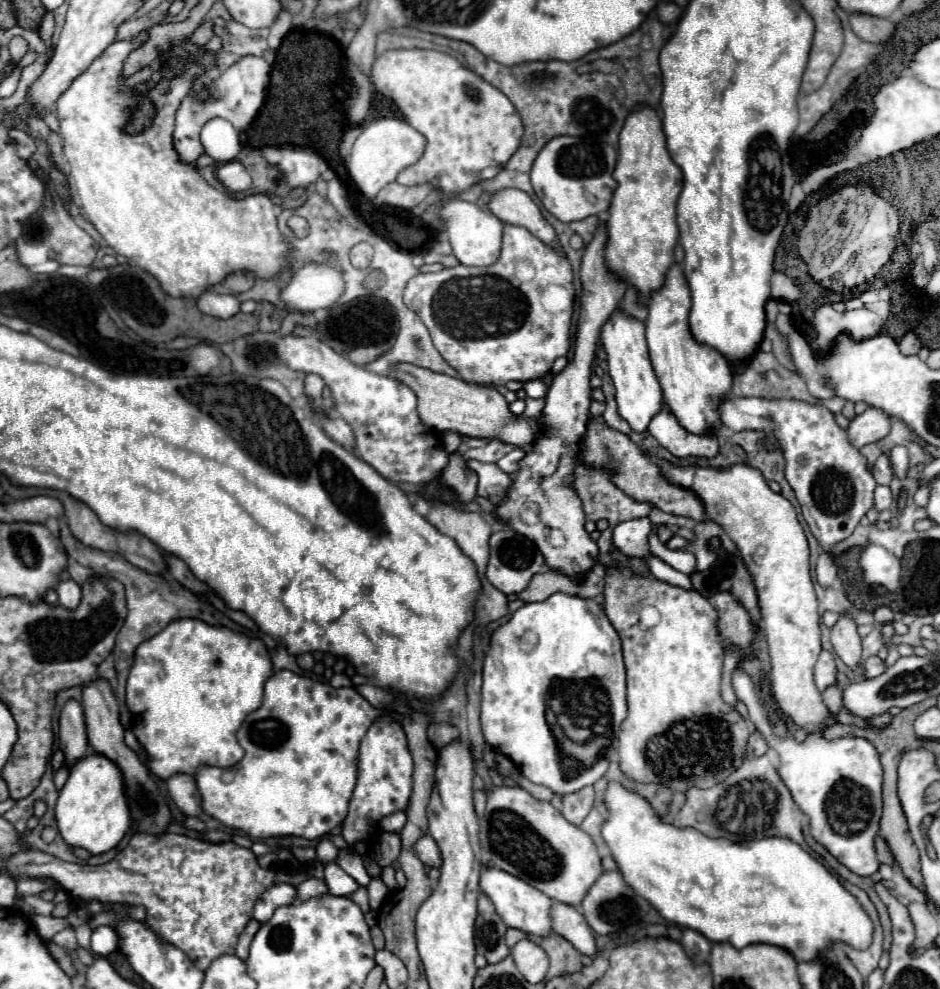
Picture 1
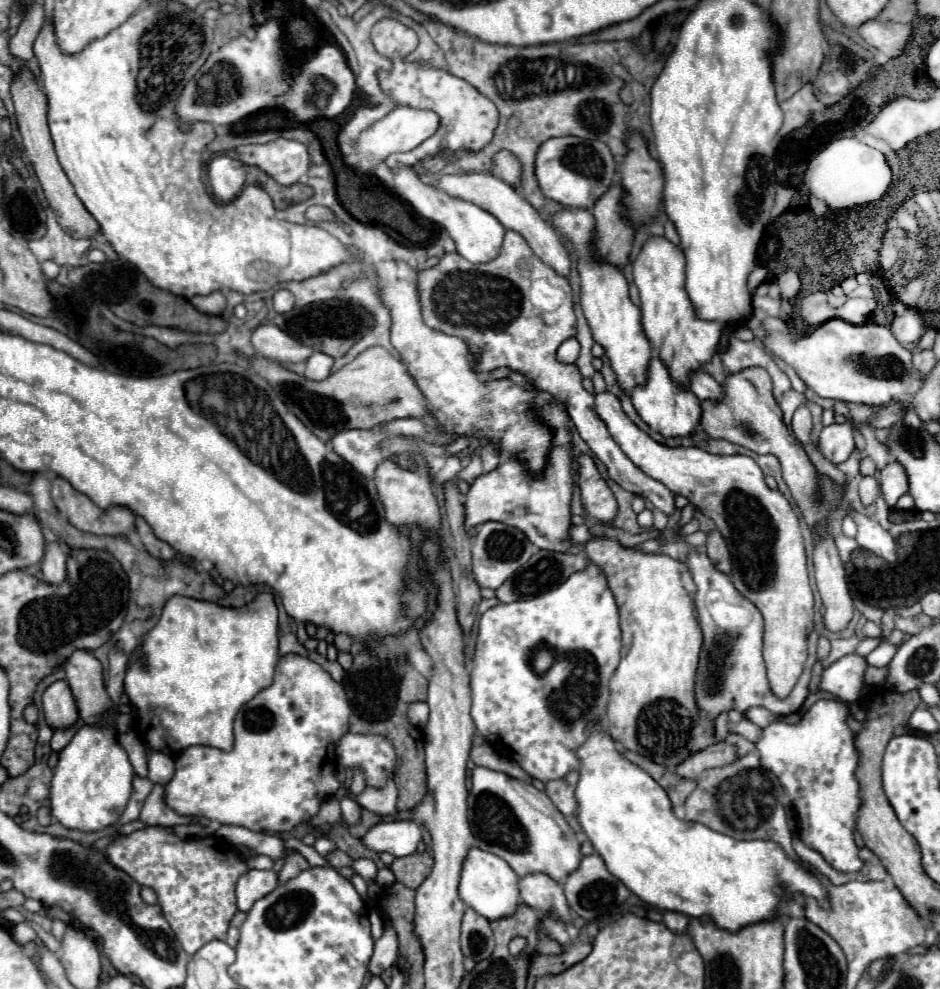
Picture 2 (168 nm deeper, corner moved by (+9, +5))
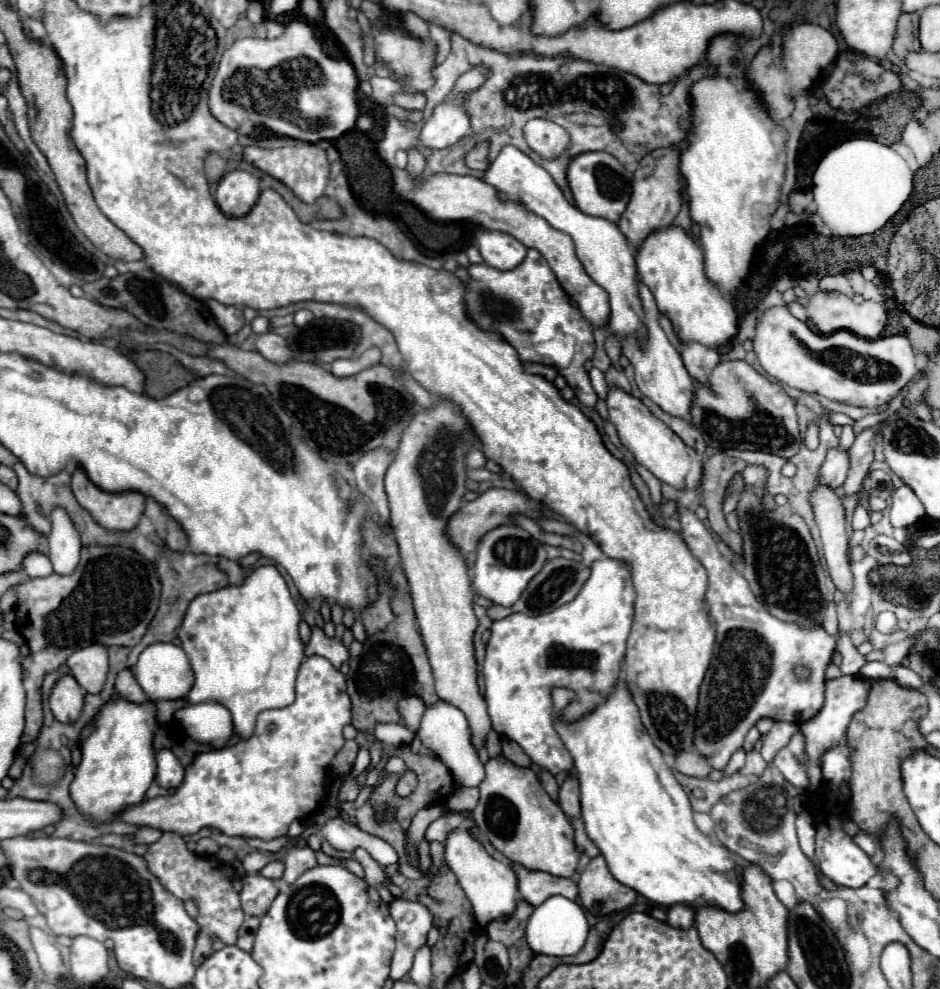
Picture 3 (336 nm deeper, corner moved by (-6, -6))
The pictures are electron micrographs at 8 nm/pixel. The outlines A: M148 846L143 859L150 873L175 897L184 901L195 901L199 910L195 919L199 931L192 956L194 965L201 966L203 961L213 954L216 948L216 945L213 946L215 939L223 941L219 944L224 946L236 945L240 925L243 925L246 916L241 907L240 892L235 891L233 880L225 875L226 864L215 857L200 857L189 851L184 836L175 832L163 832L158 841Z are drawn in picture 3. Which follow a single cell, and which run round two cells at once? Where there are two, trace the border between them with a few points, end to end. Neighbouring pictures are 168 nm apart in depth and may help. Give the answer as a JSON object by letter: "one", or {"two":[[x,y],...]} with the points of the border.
{"A":"one"}

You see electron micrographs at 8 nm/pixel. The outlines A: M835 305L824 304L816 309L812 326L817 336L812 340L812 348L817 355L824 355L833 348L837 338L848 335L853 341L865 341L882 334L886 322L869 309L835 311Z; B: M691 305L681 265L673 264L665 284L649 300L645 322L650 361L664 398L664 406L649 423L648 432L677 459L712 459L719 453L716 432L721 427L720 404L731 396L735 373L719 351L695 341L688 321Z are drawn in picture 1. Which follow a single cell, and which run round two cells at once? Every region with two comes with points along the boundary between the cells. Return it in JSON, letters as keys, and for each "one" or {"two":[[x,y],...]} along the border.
{"A":"one","B":{"two":[[664,406],[690,433],[715,434]]}}

